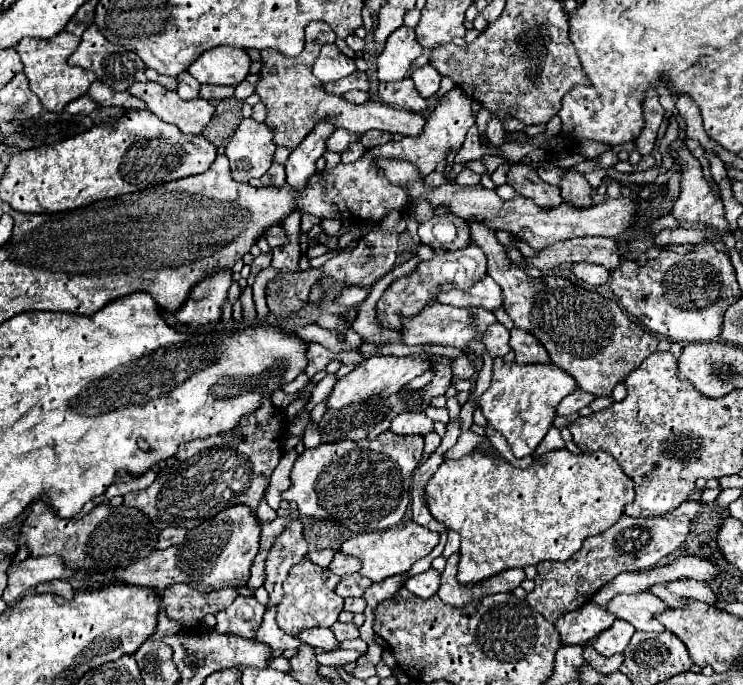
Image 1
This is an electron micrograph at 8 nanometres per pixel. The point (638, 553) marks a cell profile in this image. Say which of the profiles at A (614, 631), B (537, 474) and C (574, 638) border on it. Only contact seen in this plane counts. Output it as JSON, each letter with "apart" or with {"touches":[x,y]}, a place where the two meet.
{"A":"apart","B":{"touches":[581,545]},"C":{"touches":[573,611]}}

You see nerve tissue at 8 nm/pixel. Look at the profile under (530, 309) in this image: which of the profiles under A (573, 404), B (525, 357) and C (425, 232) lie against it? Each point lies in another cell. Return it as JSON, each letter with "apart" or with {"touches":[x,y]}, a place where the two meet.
{"A":{"touches":[587,391]},"B":{"touches":[535,339]},"C":{"touches":[469,228]}}

